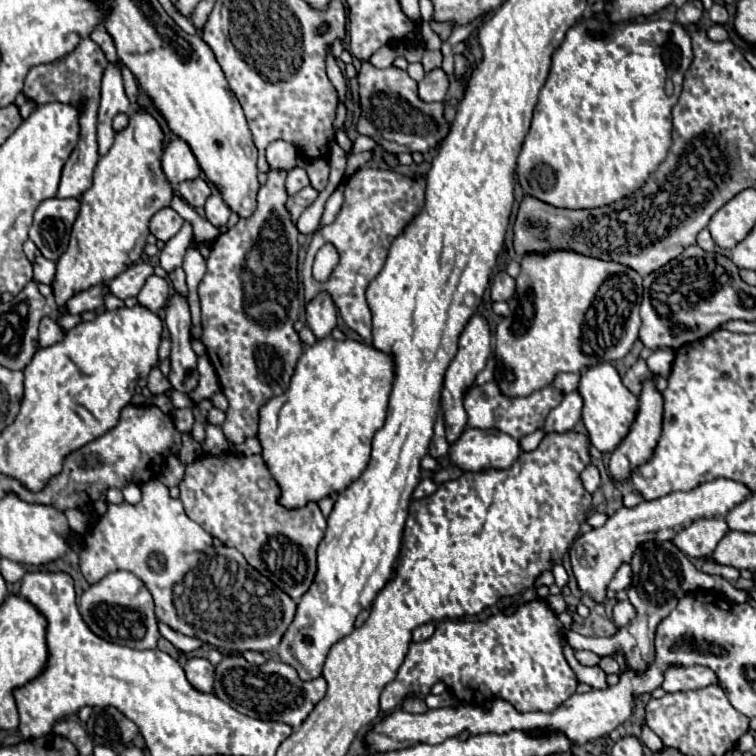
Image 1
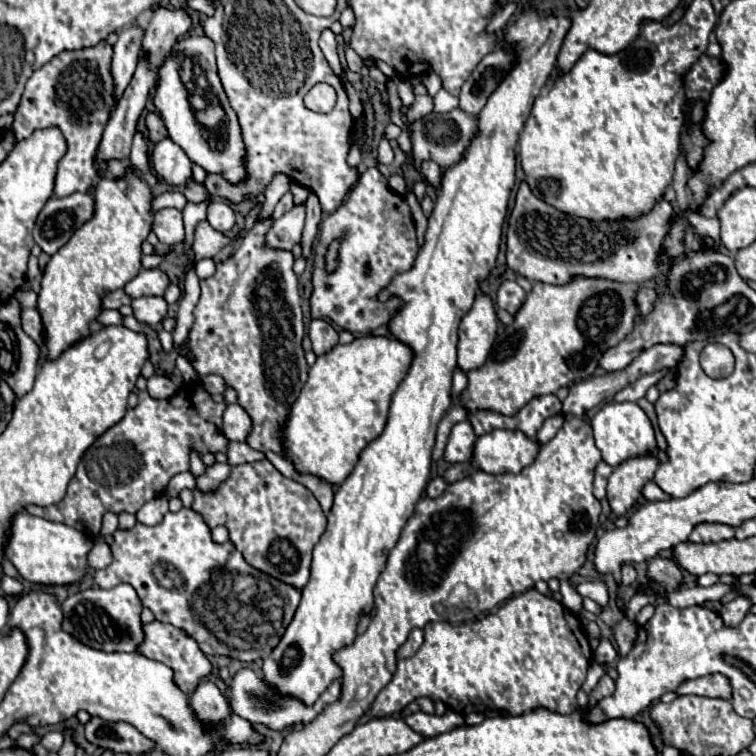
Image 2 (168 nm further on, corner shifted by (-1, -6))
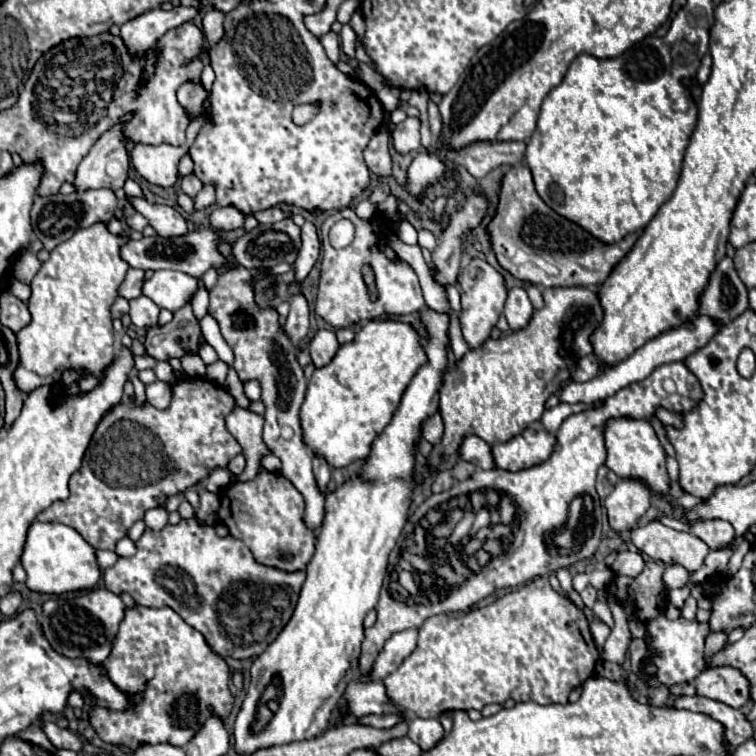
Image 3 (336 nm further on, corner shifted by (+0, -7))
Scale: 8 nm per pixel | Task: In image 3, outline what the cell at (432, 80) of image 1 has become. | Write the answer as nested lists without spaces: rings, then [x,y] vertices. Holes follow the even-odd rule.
[[[408,117],[404,123],[392,131],[392,145],[396,153],[406,155],[412,151],[420,149],[420,119],[418,117]]]

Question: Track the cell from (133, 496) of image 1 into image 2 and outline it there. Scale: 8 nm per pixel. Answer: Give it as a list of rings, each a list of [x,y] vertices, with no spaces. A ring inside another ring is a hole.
[[[157,496],[153,500],[149,500],[141,510],[136,514],[137,520],[141,524],[147,524],[147,526],[155,526],[157,522],[161,522],[163,514],[167,512],[167,496]]]

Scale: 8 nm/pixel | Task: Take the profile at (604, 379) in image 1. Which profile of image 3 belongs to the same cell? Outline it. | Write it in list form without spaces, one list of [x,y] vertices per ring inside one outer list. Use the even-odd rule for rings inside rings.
[[[634,419],[608,421],[606,423],[606,449],[608,449],[606,465],[620,479],[640,479],[642,483],[646,483],[646,487],[654,495],[668,493],[670,479],[666,473],[666,451],[660,445],[660,441],[648,421],[634,421]]]

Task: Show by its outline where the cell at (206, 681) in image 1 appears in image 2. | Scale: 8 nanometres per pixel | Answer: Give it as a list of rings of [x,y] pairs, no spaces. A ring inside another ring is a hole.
[[[209,680],[199,682],[199,686],[193,690],[191,708],[195,710],[197,720],[201,720],[207,726],[215,726],[215,724],[223,722],[225,718],[229,718],[229,714],[231,714],[227,698]]]

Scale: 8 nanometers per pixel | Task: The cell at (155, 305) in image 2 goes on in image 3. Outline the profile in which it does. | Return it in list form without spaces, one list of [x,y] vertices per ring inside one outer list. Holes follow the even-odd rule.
[[[140,295],[134,301],[130,301],[130,317],[132,317],[132,323],[136,327],[156,325],[158,315],[160,315],[158,305],[154,305],[154,301],[150,301],[146,295]]]

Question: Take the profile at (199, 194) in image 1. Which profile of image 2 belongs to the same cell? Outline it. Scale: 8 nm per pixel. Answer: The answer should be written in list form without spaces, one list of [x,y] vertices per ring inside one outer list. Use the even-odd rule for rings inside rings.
[[[189,180],[189,182],[185,184],[185,188],[183,188],[183,196],[185,196],[189,202],[199,204],[199,202],[203,202],[203,200],[209,198],[209,192],[207,192],[207,188],[205,188],[203,184],[199,184],[199,182],[195,182],[195,180]]]

